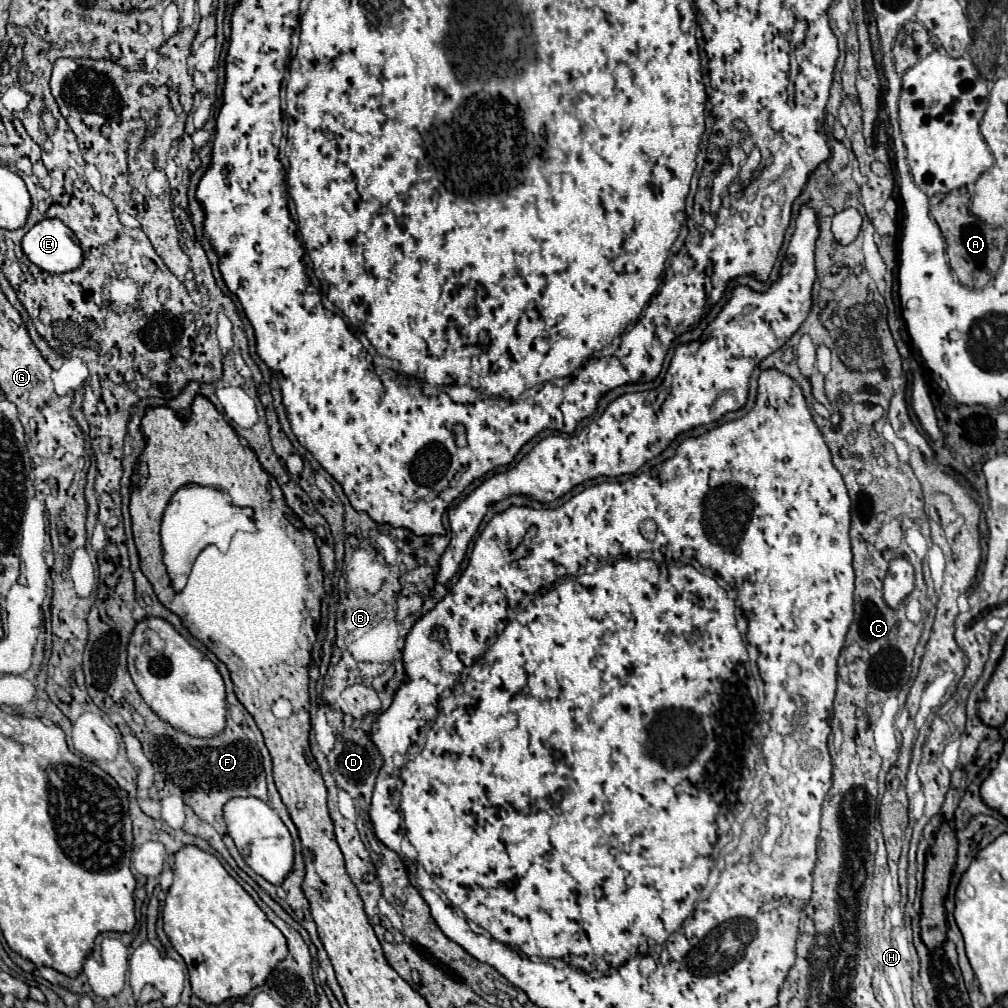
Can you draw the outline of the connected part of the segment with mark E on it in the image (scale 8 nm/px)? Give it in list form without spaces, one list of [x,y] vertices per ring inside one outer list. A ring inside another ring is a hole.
[[[60,219],[38,221],[22,239],[24,255],[48,273],[66,273],[82,265],[84,253]]]

